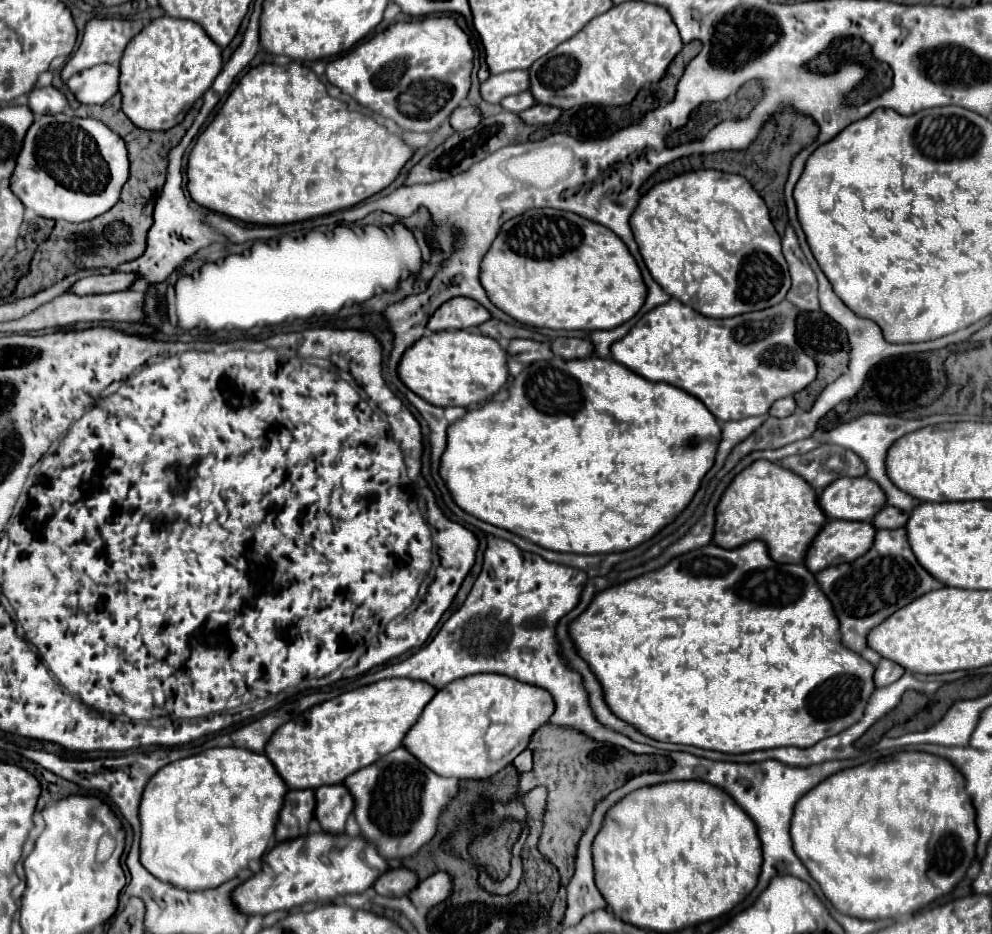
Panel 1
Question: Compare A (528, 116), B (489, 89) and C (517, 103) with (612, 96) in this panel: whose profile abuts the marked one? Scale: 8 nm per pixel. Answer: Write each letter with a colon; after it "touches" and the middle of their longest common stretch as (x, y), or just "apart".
A: touches (550, 104)
B: touches (529, 79)
C: touches (532, 95)

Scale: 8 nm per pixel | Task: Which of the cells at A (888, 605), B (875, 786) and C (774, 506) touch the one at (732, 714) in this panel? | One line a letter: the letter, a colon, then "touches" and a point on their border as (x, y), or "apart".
A: touches (835, 616)
B: apart
C: touches (767, 549)

